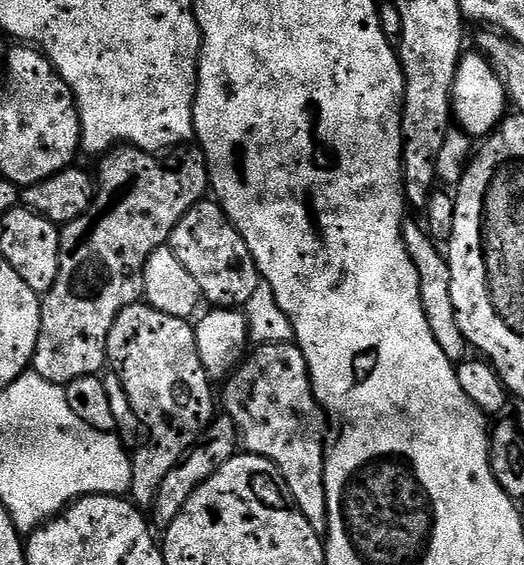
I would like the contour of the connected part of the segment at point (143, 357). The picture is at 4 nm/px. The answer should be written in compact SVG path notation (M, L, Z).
M147 302L126 306L114 318L107 363L122 386L126 386L126 398L130 398L139 427L148 431L148 444L133 455L129 491L137 507L150 508L155 505L162 479L212 423L214 384L202 366L195 327L188 320L154 310Z

